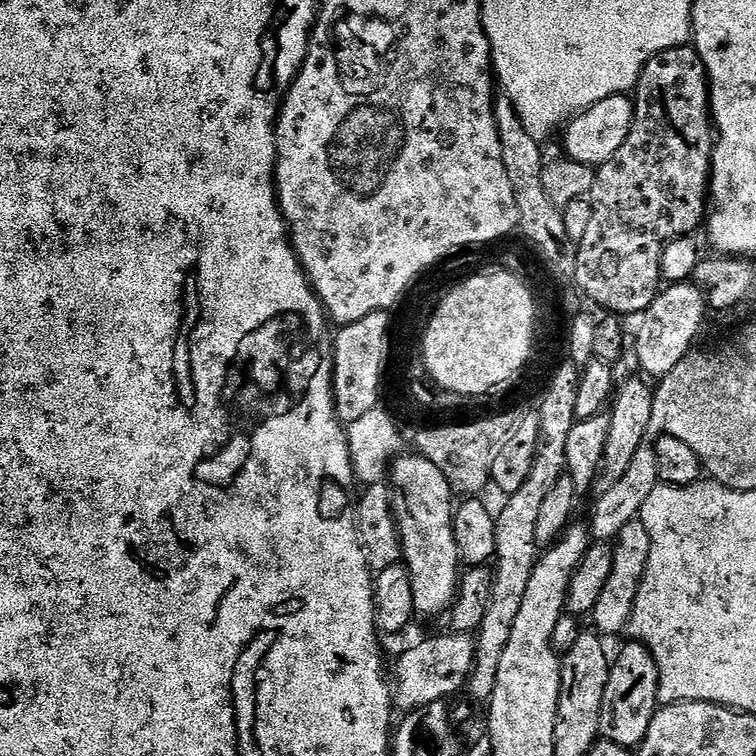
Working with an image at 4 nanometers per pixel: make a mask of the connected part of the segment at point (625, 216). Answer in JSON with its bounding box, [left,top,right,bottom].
[574,46,710,318]

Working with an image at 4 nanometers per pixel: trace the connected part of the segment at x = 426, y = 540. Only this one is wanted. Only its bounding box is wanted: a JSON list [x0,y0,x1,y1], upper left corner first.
[390,454,462,616]

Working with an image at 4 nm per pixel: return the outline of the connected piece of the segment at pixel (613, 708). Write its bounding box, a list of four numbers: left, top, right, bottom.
[603,642,660,749]

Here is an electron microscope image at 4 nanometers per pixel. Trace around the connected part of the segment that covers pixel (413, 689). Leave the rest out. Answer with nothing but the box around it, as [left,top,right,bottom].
[394,634,477,713]

